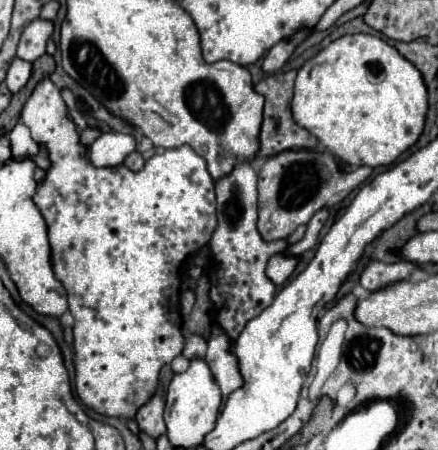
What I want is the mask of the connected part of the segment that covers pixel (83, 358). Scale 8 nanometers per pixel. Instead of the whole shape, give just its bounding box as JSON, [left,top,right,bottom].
[21,77,217,419]

